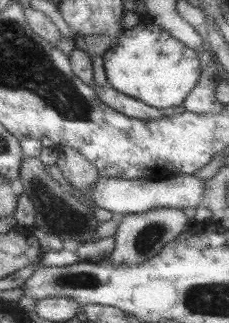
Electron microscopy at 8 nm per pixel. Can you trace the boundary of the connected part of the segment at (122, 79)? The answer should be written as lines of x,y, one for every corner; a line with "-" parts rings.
146,16
130,30
122,30
118,42
103,55
103,62
112,88
158,110
171,111
173,107
183,106
201,75
198,52
170,36

